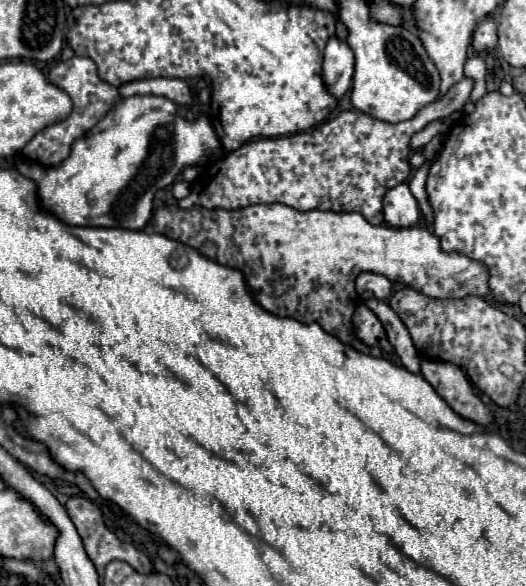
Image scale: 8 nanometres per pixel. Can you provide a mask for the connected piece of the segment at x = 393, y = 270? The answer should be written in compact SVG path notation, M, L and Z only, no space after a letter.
M271 203L249 205L239 211L209 211L203 207L187 211L177 205L161 207L151 219L151 229L185 245L189 245L191 237L191 247L201 255L207 257L209 253L209 259L239 269L257 303L269 313L293 317L301 323L315 321L339 341L373 357L379 357L381 349L369 349L359 343L351 325L355 311L351 291L355 277L361 271L383 273L391 281L403 283L427 297L459 299L475 295L491 299L487 265L455 251L443 251L439 237L435 237L425 225L397 229L389 225L371 225L361 213L305 213L283 203Z

